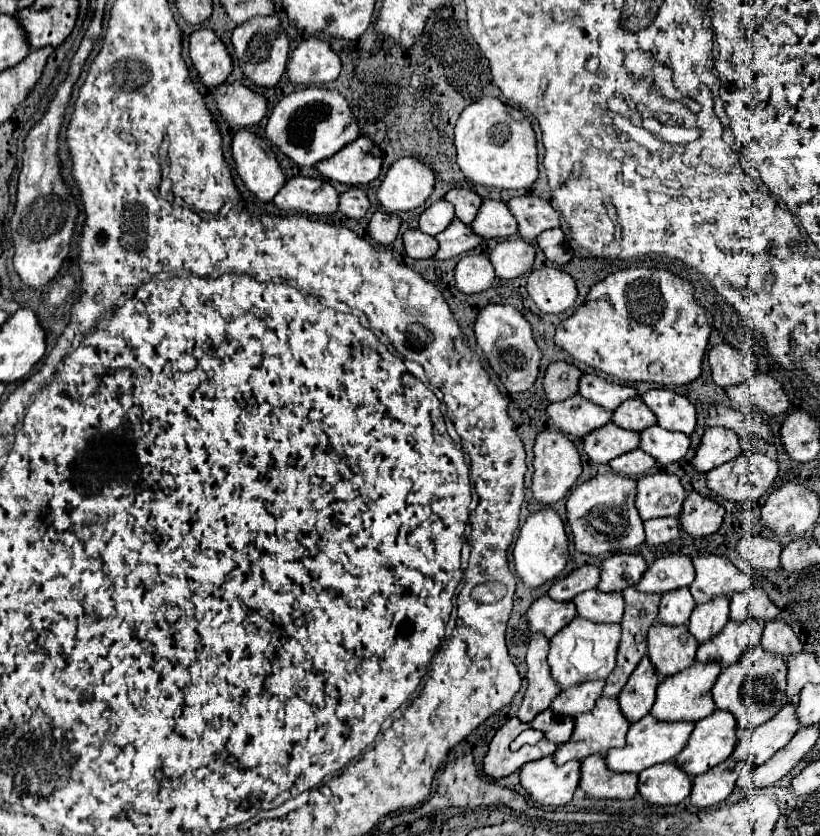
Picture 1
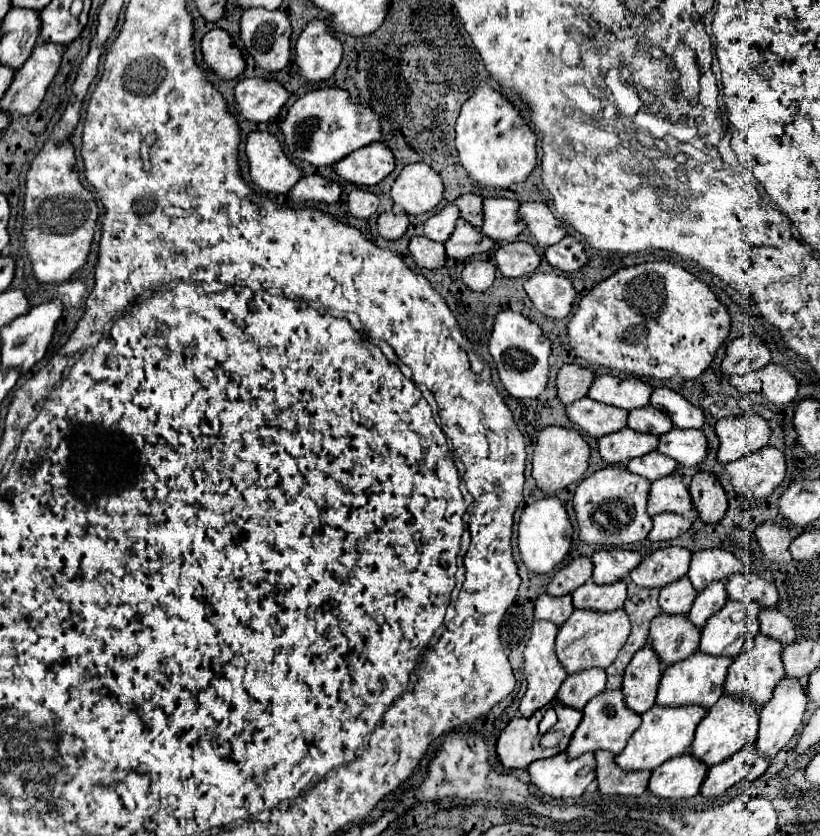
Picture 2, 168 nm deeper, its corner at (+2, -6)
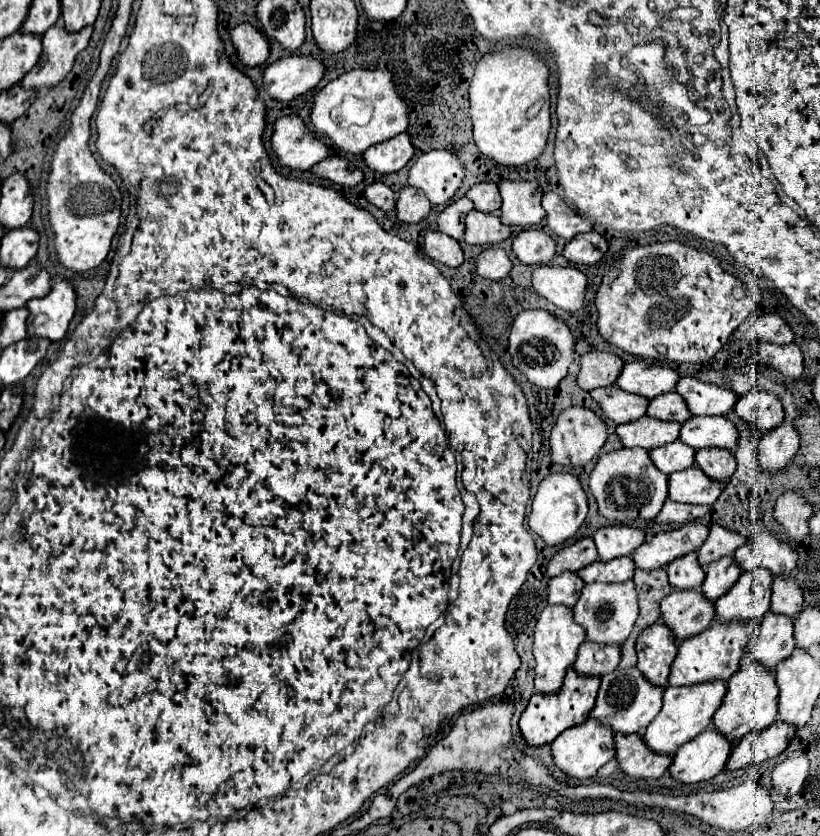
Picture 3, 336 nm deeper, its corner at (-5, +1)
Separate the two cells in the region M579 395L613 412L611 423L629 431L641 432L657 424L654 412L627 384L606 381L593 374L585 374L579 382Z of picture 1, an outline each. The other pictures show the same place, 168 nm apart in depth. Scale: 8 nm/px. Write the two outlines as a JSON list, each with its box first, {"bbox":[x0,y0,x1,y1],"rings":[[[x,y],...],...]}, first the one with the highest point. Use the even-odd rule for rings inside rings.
[{"bbox":[579,374,638,411],"rings":[[[585,374],[579,382],[579,395],[592,401],[592,404],[601,405],[603,409],[614,411],[627,399],[638,396],[638,391],[627,384],[606,381],[593,374]]]},{"bbox":[611,397,657,432],"rings":[[[639,397],[627,399],[613,411],[611,423],[619,425],[629,431],[641,432],[647,427],[657,424],[654,412],[645,405],[644,400]]]}]

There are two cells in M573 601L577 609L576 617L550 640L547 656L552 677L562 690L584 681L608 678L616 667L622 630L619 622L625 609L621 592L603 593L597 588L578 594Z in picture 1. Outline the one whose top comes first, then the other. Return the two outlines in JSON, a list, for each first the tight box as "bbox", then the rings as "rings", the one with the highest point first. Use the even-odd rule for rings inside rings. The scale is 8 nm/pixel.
[{"bbox":[573,588,625,624],"rings":[[[597,588],[578,594],[573,601],[579,617],[599,624],[619,624],[625,609],[621,592],[603,593]]]},{"bbox":[547,614,622,690],"rings":[[[576,614],[570,624],[550,640],[547,660],[552,677],[559,683],[559,688],[563,690],[573,688],[584,681],[607,679],[616,667],[621,630],[622,626],[619,624],[599,624]]]}]

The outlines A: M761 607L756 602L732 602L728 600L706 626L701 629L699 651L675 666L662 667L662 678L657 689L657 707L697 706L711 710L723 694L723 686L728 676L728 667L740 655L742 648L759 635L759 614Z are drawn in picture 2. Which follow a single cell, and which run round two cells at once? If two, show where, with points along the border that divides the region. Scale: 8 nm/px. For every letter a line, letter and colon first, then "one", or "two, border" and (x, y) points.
A: two, border (699, 649), (702, 653), (729, 657), (732, 660)

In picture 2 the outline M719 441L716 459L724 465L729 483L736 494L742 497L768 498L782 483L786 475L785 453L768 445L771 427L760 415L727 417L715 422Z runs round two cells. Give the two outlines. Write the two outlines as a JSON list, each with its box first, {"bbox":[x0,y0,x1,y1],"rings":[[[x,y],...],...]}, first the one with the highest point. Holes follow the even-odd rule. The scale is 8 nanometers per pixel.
[{"bbox":[715,413,771,464],"rings":[[[748,413],[720,419],[715,422],[715,432],[719,441],[716,459],[725,464],[765,447],[771,435],[771,427],[762,416]]]},{"bbox":[724,444,785,498],"rings":[[[766,444],[755,453],[725,463],[724,471],[736,494],[768,498],[785,478],[785,453]]]}]

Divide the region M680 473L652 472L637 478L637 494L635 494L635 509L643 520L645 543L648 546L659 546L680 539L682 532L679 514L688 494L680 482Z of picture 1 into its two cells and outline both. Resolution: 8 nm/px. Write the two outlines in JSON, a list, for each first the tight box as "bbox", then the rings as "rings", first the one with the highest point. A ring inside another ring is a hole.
[{"bbox":[635,472,688,521],"rings":[[[652,472],[637,478],[637,494],[635,494],[635,509],[643,521],[658,517],[679,516],[688,494],[680,482],[680,473]]]},{"bbox":[643,516,682,546],"rings":[[[679,516],[658,517],[643,521],[643,524],[648,546],[659,546],[680,539],[682,530]]]}]

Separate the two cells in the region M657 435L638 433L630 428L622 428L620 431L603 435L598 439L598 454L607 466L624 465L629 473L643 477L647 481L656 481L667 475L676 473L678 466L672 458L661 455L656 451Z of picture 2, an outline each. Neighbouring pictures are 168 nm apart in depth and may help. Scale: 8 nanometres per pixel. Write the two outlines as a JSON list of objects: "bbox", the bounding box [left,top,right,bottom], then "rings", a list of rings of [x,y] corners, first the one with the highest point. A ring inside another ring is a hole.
[{"bbox":[598,428,657,466],"rings":[[[630,428],[603,435],[598,439],[598,454],[607,466],[624,465],[630,459],[656,450],[657,435],[638,433]]]},{"bbox":[624,450,678,482],"rings":[[[656,450],[641,457],[630,459],[624,466],[629,473],[639,475],[651,482],[678,471],[678,466],[674,459],[661,455]]]}]

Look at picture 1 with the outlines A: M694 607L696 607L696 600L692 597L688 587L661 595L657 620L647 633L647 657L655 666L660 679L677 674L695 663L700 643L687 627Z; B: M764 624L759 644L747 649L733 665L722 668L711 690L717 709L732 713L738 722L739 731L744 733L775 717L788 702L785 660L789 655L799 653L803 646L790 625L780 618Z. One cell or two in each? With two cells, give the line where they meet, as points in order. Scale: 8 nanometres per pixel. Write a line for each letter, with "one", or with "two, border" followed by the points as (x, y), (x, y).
A: two, border (656, 621), (665, 624), (686, 625)
B: two, border (759, 644), (767, 651), (781, 655), (785, 659)

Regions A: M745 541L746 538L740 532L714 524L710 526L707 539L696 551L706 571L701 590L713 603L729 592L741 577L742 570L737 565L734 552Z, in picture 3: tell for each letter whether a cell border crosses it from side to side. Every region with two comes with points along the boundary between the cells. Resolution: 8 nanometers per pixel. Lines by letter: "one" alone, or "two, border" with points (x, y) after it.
A: two, border (733, 555), (723, 555), (715, 559), (705, 570)

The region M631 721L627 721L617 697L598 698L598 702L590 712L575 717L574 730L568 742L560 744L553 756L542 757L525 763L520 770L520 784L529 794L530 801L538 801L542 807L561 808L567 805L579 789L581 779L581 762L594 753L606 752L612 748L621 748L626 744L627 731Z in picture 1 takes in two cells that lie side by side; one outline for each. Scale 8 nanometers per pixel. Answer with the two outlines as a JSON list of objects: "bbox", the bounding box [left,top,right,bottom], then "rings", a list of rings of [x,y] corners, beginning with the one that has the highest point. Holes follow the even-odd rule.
[{"bbox":[553,696,631,765],"rings":[[[600,696],[590,712],[581,713],[581,715],[575,717],[572,735],[568,742],[564,742],[564,744],[557,747],[557,750],[553,753],[554,762],[557,765],[564,765],[564,763],[572,760],[582,762],[594,753],[601,753],[605,756],[609,749],[625,746],[630,725],[631,721],[627,721],[624,714],[622,714],[622,710],[620,710],[617,697]]]},{"bbox":[520,756,580,807],"rings":[[[553,756],[525,763],[520,770],[520,784],[531,797],[530,801],[538,801],[542,807],[567,805],[579,789],[580,779],[580,761],[557,765]]]}]

